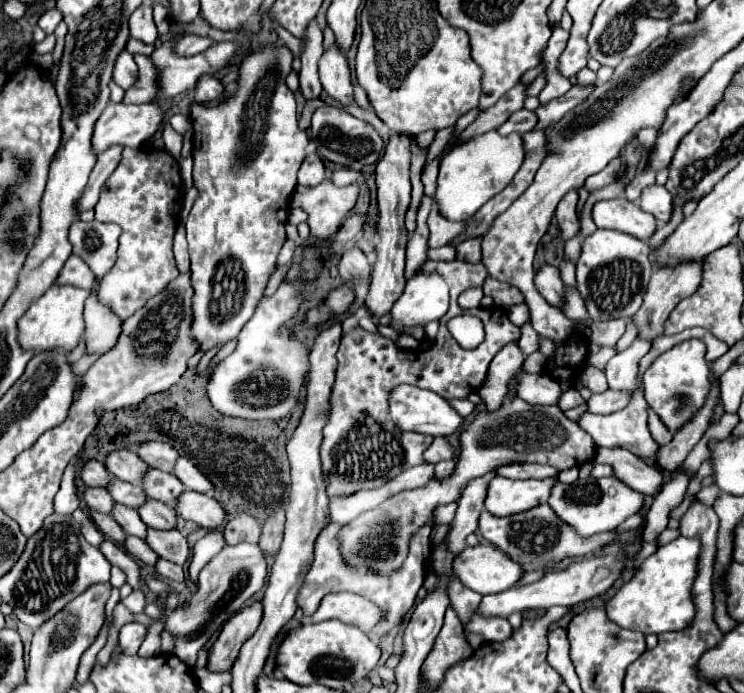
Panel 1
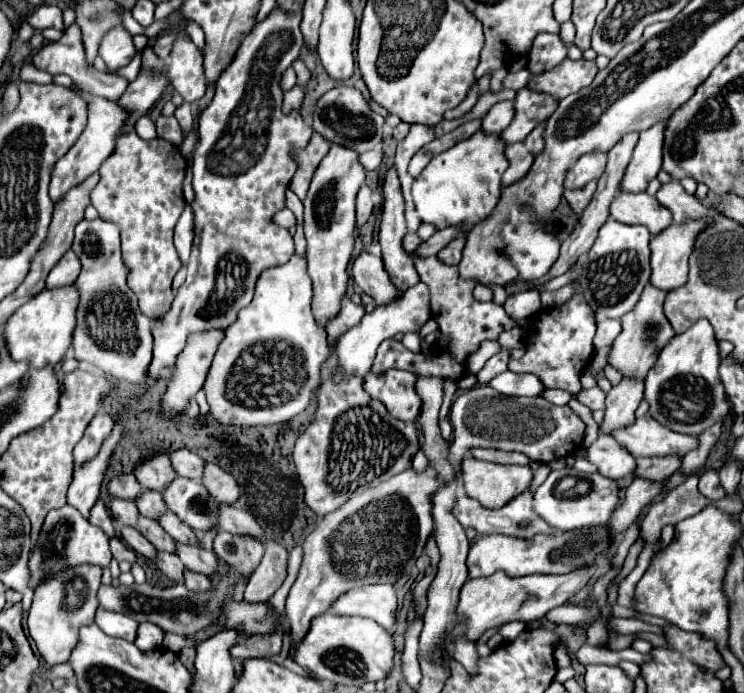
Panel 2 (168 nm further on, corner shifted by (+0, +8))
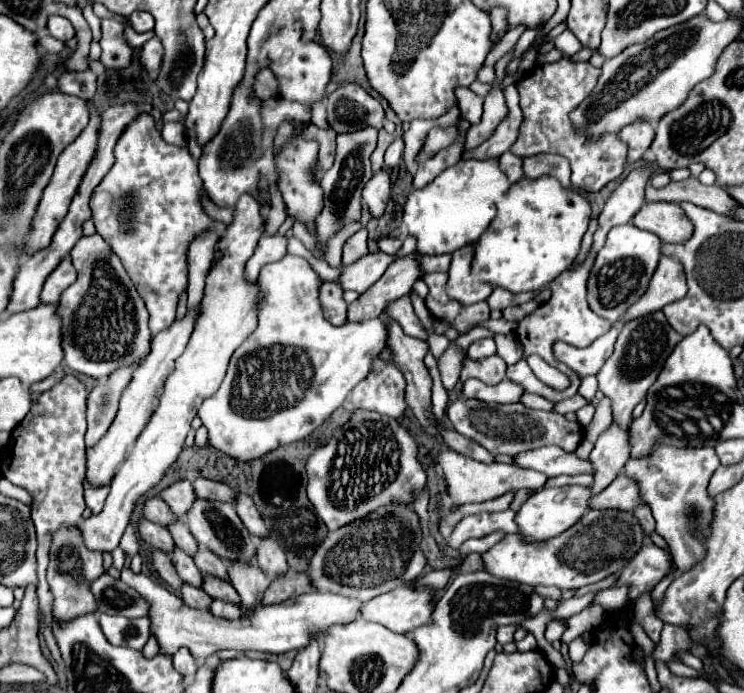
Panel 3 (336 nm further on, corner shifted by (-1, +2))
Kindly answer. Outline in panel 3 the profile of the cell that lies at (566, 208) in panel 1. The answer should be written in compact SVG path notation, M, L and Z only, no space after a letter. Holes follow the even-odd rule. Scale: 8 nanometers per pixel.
M561 57L555 63L533 67L517 83L521 95L523 123L519 129L517 141L511 145L511 153L519 157L541 153L557 154L571 161L571 185L581 191L599 191L609 181L615 181L623 175L627 167L627 143L617 135L603 135L601 139L589 139L583 133L577 133L569 113L581 105L583 99L595 89L601 69L591 63L573 63L569 57Z

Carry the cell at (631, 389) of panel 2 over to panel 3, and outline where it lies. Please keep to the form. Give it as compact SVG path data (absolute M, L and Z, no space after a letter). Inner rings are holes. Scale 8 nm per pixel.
M609 427L595 443L589 461L593 465L593 483L589 489L593 493L603 491L609 483L623 473L623 467L629 459L629 433L619 427Z

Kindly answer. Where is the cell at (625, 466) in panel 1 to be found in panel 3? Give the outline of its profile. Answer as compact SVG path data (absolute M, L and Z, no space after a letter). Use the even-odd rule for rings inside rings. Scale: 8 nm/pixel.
M549 445L539 449L529 449L523 453L517 453L513 457L513 465L521 469L533 469L541 471L547 477L557 475L579 475L579 473L593 473L591 463L579 459L575 453L565 453L563 449Z

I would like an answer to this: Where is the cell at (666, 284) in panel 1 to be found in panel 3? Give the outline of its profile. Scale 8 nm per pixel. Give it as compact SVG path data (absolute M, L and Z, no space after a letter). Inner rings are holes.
M661 311L629 321L621 327L621 333L615 341L613 355L607 359L607 363L597 373L599 391L607 399L611 399L611 413L613 413L615 425L619 425L621 429L629 427L633 407L645 397L647 389L655 383L657 375L663 369L665 359L671 355L673 347L679 341L681 341L681 335L665 321L665 315Z

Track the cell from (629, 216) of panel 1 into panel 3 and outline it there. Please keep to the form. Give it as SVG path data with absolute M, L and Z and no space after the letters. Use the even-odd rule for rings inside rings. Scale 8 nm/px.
M645 203L633 217L641 229L653 231L663 243L685 243L693 235L693 223L675 203Z

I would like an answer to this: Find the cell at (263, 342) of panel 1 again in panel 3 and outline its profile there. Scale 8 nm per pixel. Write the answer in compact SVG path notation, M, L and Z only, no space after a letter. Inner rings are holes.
M285 255L283 259L265 265L259 275L259 285L259 325L233 353L227 375L217 393L201 403L201 421L209 431L209 445L237 461L253 461L279 445L289 445L309 437L345 403L351 389L369 373L371 361L383 351L387 337L387 327L381 317L365 323L331 325L323 317L321 303L315 297L321 287L319 275L301 257Z

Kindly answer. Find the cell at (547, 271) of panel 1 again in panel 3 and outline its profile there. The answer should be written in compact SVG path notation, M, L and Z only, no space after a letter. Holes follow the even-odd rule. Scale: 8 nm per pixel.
M541 175L537 179L521 177L513 183L501 197L495 219L475 241L475 255L473 255L473 273L479 281L491 283L493 287L505 287L511 293L521 291L539 291L557 279L563 271L567 271L579 255L581 239L591 221L591 203L585 195L575 191L573 187L563 187L555 177Z

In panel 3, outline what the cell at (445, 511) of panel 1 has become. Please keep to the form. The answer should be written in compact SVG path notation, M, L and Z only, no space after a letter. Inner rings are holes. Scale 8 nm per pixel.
M511 509L501 513L477 513L463 517L455 531L451 533L447 545L451 549L459 549L459 545L471 537L485 537L493 531L505 531L505 533L517 533L515 525L515 513Z

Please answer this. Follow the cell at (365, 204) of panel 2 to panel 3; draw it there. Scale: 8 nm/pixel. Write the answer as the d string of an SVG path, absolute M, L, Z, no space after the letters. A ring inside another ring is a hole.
M387 169L375 173L363 187L363 201L369 205L373 217L381 217L391 195L391 179Z

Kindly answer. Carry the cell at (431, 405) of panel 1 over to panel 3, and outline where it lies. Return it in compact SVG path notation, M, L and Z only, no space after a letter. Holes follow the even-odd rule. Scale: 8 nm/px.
M375 357L369 375L351 391L349 407L401 417L405 411L405 379L401 371L391 361Z

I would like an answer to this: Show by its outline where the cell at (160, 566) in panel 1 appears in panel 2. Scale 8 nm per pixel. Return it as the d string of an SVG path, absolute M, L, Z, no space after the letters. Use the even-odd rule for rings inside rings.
M184 569L184 585L190 589L190 591L198 591L198 589L208 589L208 585L212 585L210 583L210 579L206 577L206 575L202 575L202 573L194 573L194 571L190 571L190 569Z

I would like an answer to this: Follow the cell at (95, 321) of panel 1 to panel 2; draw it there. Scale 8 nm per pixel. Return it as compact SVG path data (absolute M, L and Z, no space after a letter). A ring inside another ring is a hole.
M100 217L94 221L82 219L80 225L76 225L72 249L76 251L78 259L82 261L82 273L74 283L80 289L80 305L78 305L78 313L76 313L78 325L74 329L72 349L74 349L74 357L80 363L96 367L96 369L100 369L106 375L112 375L116 379L126 379L130 383L144 383L150 379L148 367L152 361L152 333L150 333L152 319L148 319L140 313L136 295L126 285L126 267L122 265L122 259L120 259L118 235L120 235L120 227L116 223L104 221Z

